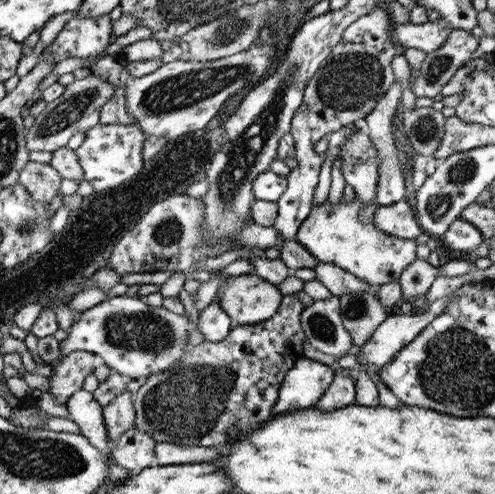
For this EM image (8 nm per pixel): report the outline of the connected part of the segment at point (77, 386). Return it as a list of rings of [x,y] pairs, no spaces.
[[[75,350],[66,354],[53,366],[54,374],[49,381],[47,392],[57,402],[66,404],[66,400],[81,390],[85,377],[98,365],[97,356],[85,350]]]

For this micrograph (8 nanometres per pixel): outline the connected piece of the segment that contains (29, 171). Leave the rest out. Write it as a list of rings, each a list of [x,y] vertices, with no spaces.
[[[29,160],[19,170],[17,182],[25,187],[34,201],[48,204],[59,190],[61,179],[60,174],[48,163]]]

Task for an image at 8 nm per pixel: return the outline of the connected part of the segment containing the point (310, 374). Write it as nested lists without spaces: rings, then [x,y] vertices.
[[[299,357],[282,378],[270,416],[314,405],[333,380],[333,367]]]

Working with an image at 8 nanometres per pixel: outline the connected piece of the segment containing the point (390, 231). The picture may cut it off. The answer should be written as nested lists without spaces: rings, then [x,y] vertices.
[[[402,200],[391,206],[375,208],[372,224],[385,234],[405,240],[415,239],[423,232],[417,224],[415,212]]]

